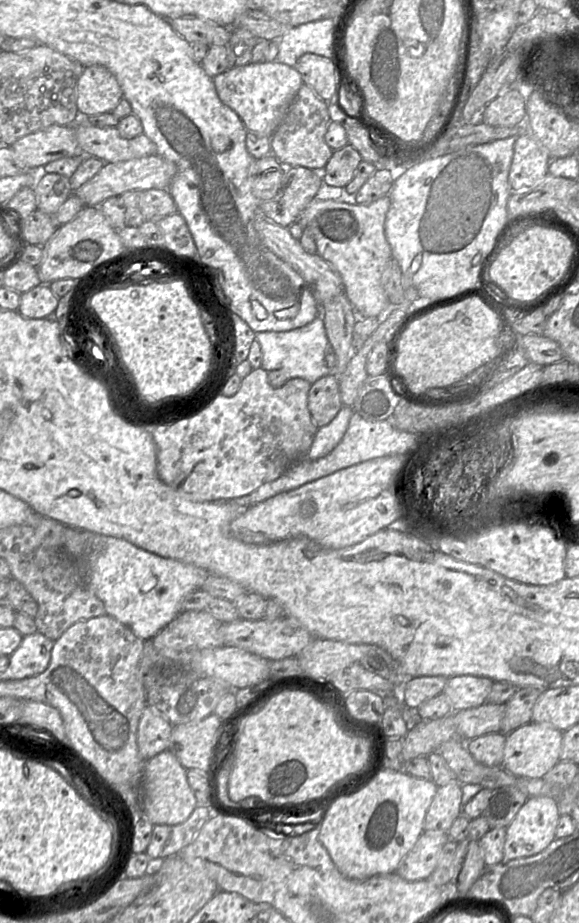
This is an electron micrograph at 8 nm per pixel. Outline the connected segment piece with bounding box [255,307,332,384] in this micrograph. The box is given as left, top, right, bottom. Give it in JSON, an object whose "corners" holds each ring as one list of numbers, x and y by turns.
{"corners":[[322,310,320,314,309,324,283,332,259,332,255,333,255,339,259,342,262,351,262,365,260,368,266,371,284,370,288,373,288,380,302,378,313,384,321,377,332,372,325,362,325,350,329,344]]}

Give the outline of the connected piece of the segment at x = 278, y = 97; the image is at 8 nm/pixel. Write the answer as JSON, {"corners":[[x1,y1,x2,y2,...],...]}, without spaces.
{"corners":[[278,61,250,62,227,69,212,78,220,100,234,110,246,129,258,136,272,137,287,114,299,89,304,84,295,67]]}

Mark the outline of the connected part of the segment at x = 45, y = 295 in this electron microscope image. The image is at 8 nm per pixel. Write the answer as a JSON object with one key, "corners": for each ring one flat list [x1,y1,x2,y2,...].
{"corners":[[41,284,21,294,17,311,25,318,45,318,55,311,59,299,49,285]]}

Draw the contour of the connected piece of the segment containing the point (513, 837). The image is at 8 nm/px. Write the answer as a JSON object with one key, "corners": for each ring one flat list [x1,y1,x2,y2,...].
{"corners":[[529,797,506,827,503,861,533,856,547,848,556,838,561,815,556,798]]}

